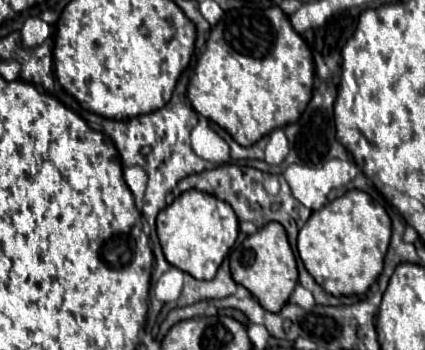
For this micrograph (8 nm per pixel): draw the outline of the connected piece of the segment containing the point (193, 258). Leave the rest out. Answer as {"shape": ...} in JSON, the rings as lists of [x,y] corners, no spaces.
{"shape":[[[188,190],[158,214],[156,230],[164,256],[172,266],[196,280],[210,280],[216,276],[218,266],[238,238],[238,218],[234,210],[230,210],[230,204],[222,202],[214,194]]]}

